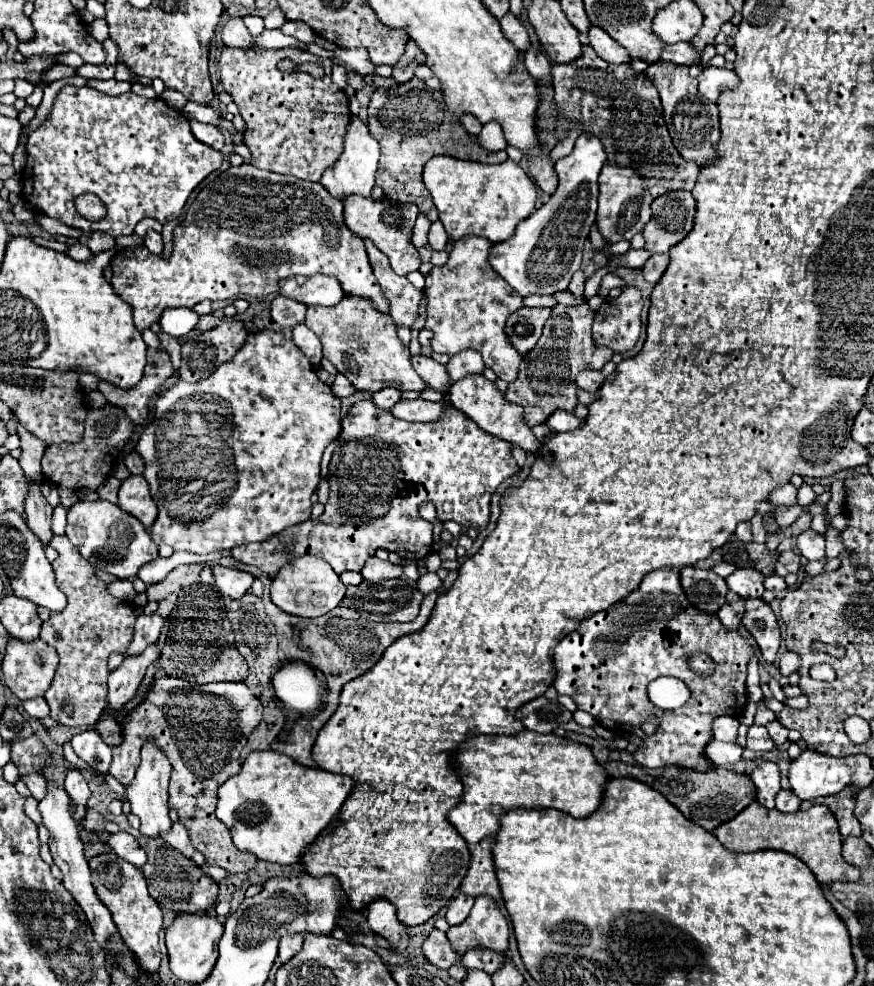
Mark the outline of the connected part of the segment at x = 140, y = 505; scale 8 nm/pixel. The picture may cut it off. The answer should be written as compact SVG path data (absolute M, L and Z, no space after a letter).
M130 476L122 482L118 492L118 506L136 516L146 528L150 528L158 516L158 508L150 496L150 488L144 476Z

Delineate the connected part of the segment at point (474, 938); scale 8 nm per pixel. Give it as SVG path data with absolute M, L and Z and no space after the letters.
M482 894L476 898L470 916L458 926L450 926L446 936L452 948L460 954L474 946L484 946L494 952L506 952L508 932L508 922L494 898Z

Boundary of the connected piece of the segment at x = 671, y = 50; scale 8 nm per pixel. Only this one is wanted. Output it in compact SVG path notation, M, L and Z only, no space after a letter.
M672 44L666 46L662 52L662 60L674 62L674 64L700 64L702 52L694 44Z

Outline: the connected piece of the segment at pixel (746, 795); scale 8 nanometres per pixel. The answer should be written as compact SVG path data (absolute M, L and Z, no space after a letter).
M668 766L654 782L654 788L674 804L688 820L696 822L698 826L714 832L720 824L732 820L740 814L750 802L756 800L756 788L748 774L738 774L726 768L714 768L710 772L694 772L688 768Z

